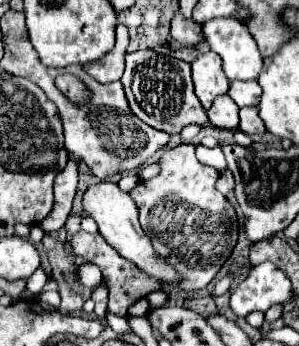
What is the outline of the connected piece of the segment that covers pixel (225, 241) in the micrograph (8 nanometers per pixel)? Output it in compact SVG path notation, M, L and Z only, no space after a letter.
M191 143L177 145L175 149L165 151L161 155L159 163L161 163L159 175L153 179L147 179L147 181L139 181L131 191L131 197L139 207L141 227L147 235L151 235L151 241L153 241L153 247L157 249L157 253L167 255L167 259L179 271L179 275L183 279L177 287L179 291L205 289L213 281L213 277L219 273L223 263L231 257L231 253L237 245L239 217L235 213L235 207L215 189L215 181L219 179L219 171L213 167L205 167L197 161L195 145L191 145Z

